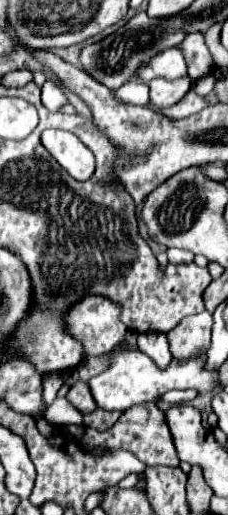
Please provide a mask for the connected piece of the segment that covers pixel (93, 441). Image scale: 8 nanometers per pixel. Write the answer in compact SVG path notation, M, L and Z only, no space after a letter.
M155 403L133 405L131 409L127 409L119 417L119 421L111 429L103 431L103 433L95 431L95 429L87 429L85 437L79 443L81 443L83 449L93 449L97 445L103 445L107 449L125 449L125 451L131 451L145 465L179 467L179 457L175 453L175 445L173 445L169 427L165 423L165 413Z

